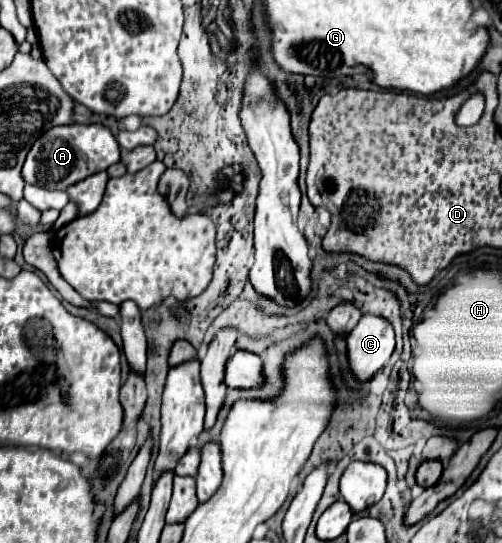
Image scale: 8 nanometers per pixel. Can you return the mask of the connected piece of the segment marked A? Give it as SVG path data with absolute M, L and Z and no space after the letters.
M102 124L56 126L50 128L46 134L42 134L30 148L22 168L22 178L34 186L50 190L68 190L72 184L96 172L108 170L108 166L116 164L118 160L120 160L120 146L106 126Z

